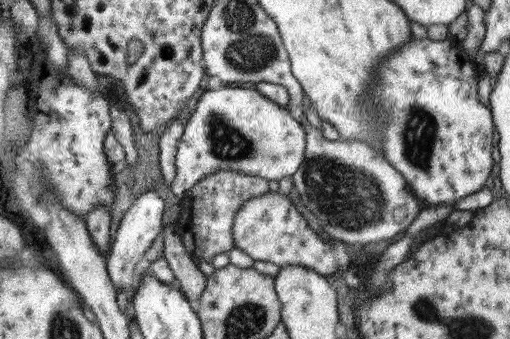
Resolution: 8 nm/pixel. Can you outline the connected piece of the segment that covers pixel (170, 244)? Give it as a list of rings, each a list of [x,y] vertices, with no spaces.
[[[176,223],[165,226],[163,242],[164,257],[178,280],[178,288],[187,294],[188,300],[198,303],[201,292],[206,288],[207,277],[188,254],[183,238],[177,233]]]

